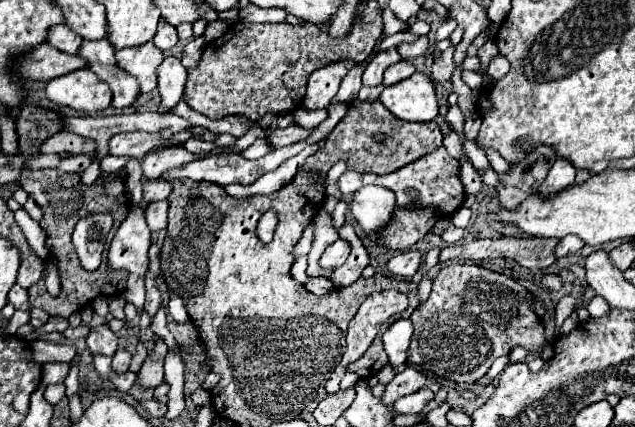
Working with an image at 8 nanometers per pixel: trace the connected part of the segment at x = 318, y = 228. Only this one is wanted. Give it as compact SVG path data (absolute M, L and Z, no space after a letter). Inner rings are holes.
M321 209L313 221L313 245L311 245L311 251L307 255L307 259L309 259L307 275L323 275L323 277L331 275L331 271L319 269L317 261L321 257L321 253L327 249L327 245L331 245L337 237L339 235L337 235L337 229L333 227L331 215L325 209Z

